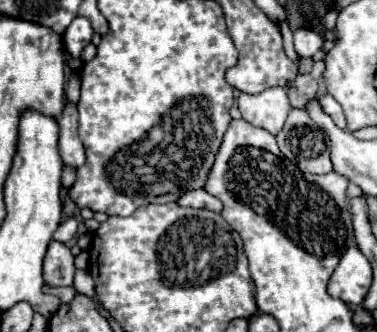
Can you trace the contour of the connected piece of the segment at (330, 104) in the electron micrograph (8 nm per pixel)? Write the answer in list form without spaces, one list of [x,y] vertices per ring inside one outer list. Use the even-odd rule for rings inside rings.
[[[332,95],[320,97],[320,105],[322,105],[322,109],[334,119],[334,123],[336,123],[340,129],[346,129],[346,117],[344,117],[344,111],[342,111],[340,103],[338,103]]]

